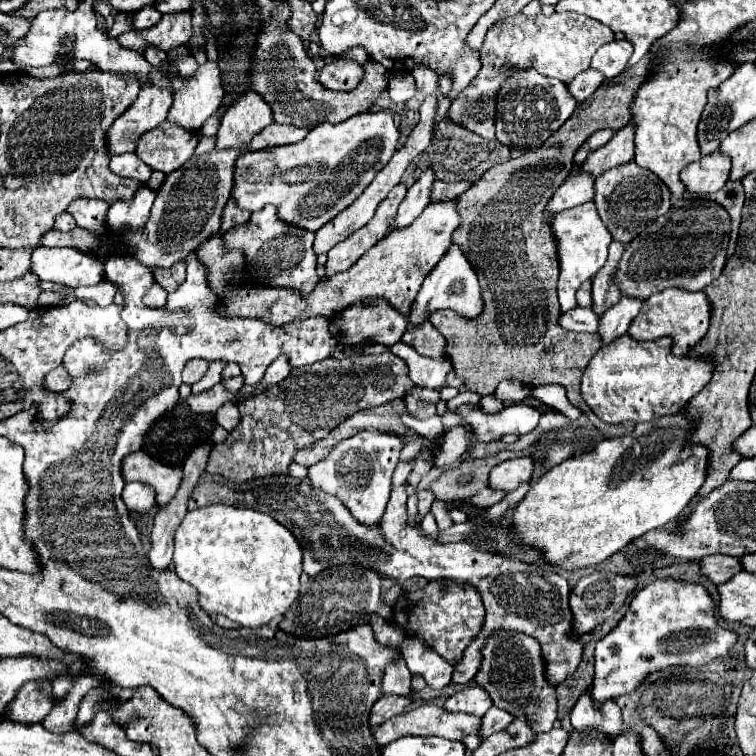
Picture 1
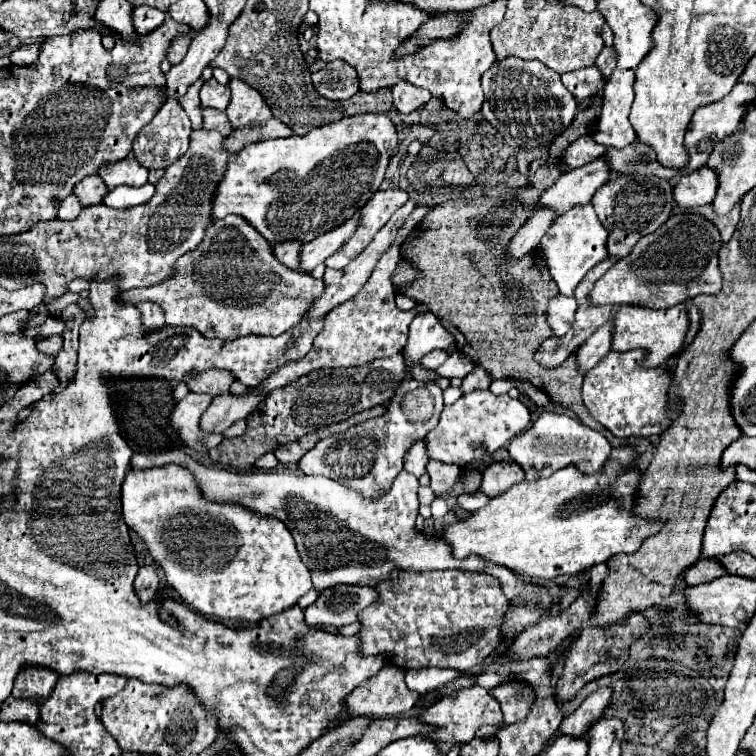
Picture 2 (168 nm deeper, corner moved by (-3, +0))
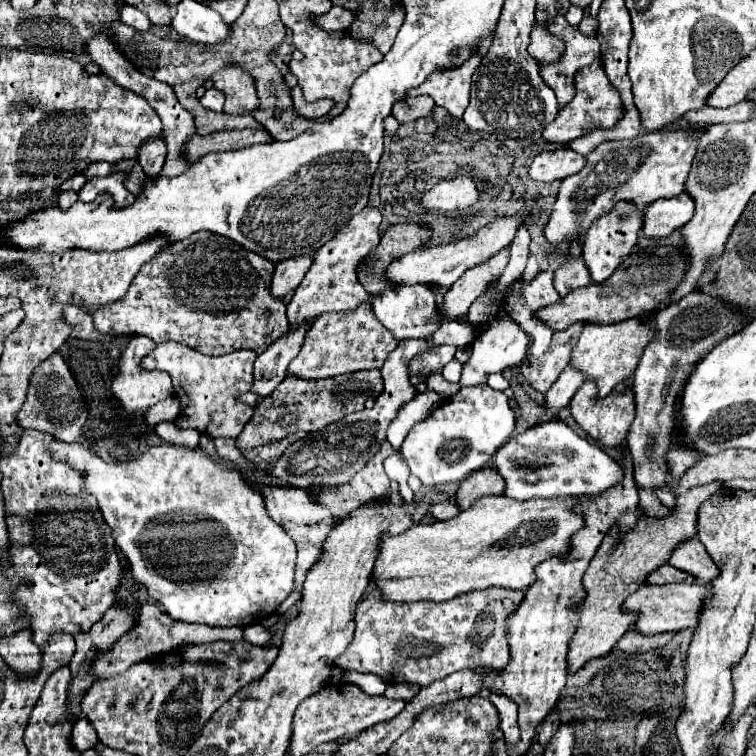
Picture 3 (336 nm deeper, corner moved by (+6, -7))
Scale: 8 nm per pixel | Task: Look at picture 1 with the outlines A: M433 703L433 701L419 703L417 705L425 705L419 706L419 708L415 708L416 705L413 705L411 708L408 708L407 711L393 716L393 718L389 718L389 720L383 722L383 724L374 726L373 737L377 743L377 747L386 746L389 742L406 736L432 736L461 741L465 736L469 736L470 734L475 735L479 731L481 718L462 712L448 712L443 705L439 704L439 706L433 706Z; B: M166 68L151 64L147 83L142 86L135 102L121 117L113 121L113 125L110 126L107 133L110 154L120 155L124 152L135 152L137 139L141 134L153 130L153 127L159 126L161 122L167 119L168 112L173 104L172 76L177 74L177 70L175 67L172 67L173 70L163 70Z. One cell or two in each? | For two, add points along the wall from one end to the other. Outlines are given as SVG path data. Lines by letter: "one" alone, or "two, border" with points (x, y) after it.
A: one
B: one

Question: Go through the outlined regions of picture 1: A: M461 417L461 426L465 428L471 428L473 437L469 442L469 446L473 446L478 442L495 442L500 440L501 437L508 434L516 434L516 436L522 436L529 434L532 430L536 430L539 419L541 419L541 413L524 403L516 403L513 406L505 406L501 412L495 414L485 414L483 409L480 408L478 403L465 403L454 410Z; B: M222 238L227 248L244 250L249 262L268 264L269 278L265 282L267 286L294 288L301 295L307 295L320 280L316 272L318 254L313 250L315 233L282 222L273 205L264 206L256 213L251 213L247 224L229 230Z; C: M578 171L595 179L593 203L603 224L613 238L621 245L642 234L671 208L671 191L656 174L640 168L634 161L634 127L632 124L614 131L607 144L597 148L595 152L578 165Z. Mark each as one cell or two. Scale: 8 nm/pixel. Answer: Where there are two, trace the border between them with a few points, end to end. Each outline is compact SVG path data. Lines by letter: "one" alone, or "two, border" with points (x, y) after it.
A: one
B: one
C: two, border (634, 161), (608, 169), (595, 179)

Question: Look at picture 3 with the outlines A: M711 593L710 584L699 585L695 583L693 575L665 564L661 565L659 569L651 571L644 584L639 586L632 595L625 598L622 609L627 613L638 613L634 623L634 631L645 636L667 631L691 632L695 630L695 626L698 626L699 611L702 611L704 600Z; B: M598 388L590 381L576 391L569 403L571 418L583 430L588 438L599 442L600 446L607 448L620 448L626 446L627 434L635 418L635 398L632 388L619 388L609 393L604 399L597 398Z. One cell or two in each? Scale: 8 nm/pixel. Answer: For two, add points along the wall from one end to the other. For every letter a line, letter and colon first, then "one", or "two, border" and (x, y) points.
A: two, border (694, 583), (668, 583), (643, 584)
B: one

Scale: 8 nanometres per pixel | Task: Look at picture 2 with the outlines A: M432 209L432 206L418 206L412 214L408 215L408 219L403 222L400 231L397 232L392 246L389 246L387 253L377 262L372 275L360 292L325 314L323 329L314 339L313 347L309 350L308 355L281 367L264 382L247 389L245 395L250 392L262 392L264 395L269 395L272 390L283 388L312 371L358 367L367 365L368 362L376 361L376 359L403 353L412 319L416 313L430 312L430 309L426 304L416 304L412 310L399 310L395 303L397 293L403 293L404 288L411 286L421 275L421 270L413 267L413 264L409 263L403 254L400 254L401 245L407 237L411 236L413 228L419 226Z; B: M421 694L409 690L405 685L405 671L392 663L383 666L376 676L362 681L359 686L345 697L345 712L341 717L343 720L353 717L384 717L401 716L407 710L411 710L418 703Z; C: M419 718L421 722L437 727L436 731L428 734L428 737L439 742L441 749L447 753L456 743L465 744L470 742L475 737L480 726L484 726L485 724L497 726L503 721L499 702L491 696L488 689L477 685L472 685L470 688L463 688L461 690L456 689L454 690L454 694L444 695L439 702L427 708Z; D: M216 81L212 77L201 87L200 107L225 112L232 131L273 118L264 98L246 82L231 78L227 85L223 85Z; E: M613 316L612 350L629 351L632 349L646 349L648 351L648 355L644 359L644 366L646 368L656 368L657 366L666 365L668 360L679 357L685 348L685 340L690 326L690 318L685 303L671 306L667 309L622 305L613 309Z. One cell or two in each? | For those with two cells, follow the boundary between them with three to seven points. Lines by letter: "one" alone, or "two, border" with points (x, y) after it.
A: two, border (400, 254), (390, 276), (390, 281), (397, 292)
B: one
C: one
D: two, border (227, 85), (230, 91), (230, 98), (225, 111)
E: one

